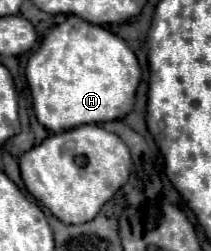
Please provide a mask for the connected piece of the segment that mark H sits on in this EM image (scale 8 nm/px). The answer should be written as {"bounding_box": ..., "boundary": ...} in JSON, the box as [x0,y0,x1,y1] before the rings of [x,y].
{"bounding_box":[27,16,141,132],"boundary":[[[79,16],[53,26],[27,64],[33,110],[49,132],[63,132],[81,124],[125,118],[133,108],[141,68],[123,38]]]}

